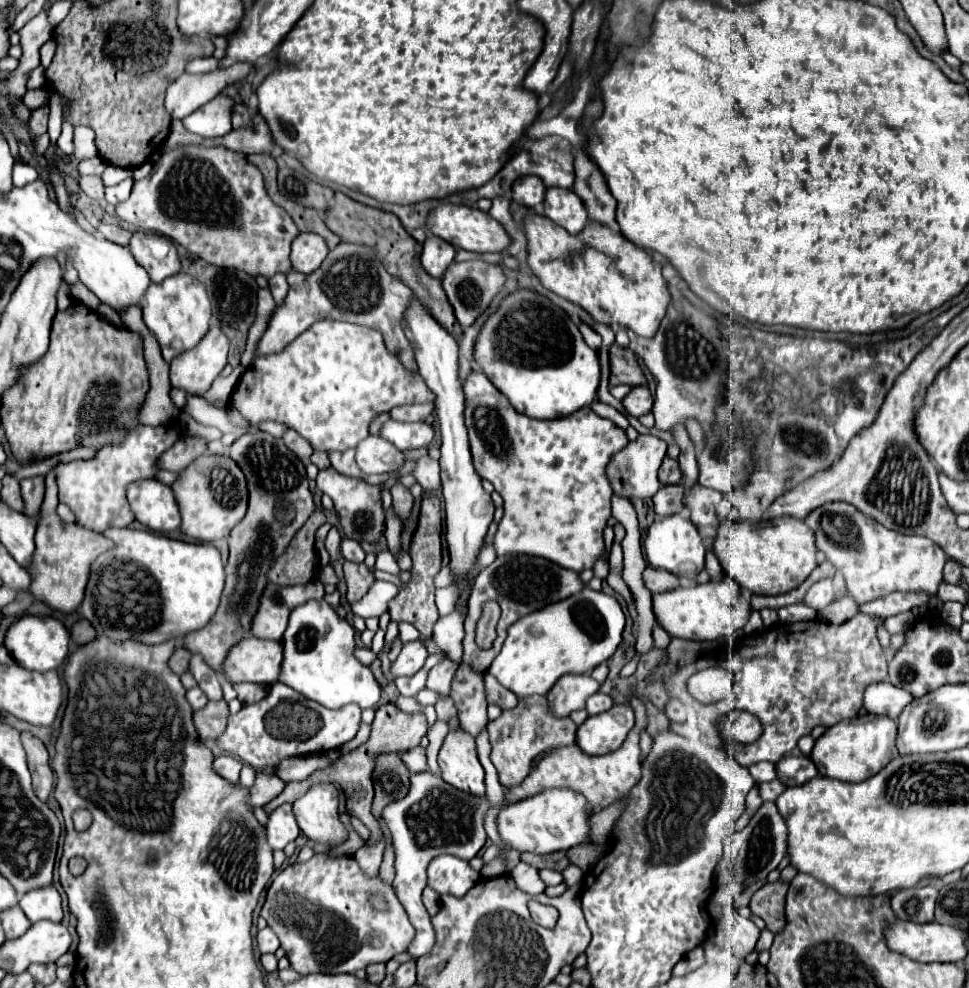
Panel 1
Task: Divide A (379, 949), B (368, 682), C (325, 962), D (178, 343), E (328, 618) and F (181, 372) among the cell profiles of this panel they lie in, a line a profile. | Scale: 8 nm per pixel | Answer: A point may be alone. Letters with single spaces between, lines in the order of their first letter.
A C
B E
D
F

